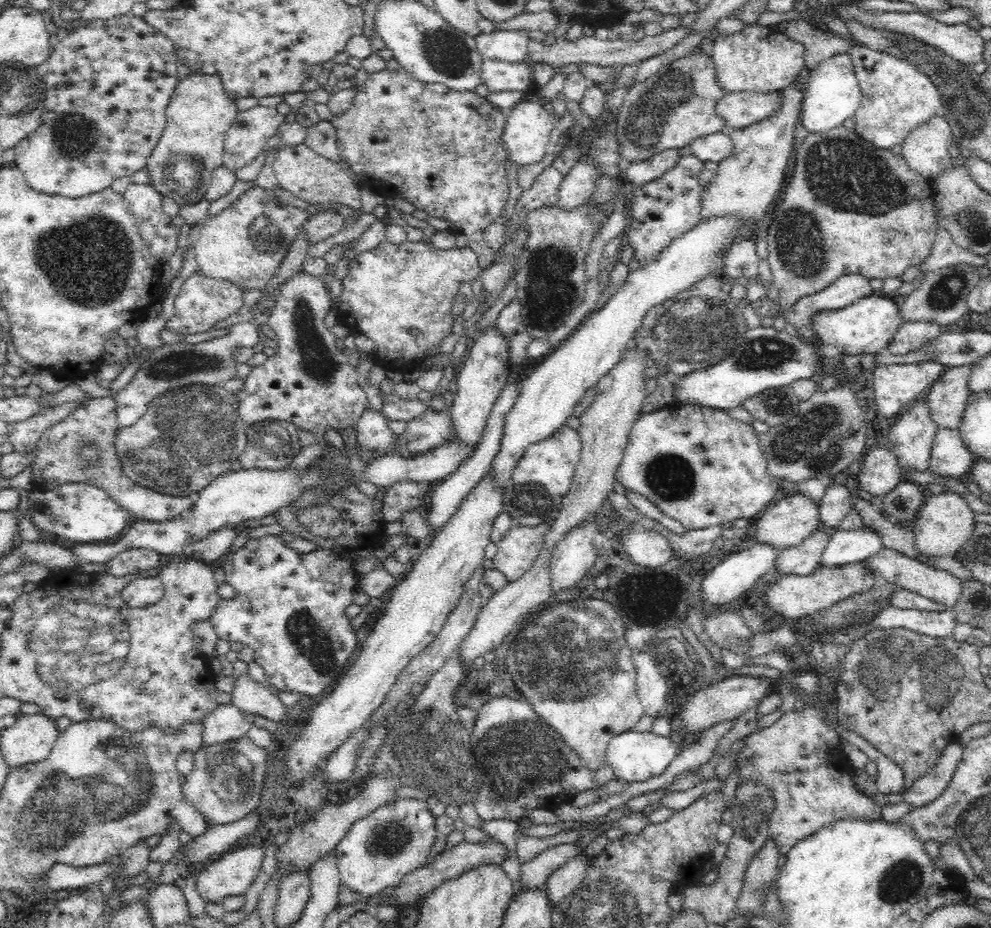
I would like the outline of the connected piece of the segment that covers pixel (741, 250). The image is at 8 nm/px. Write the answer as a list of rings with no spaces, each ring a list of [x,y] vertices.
[[[754,240],[738,241],[723,258],[720,275],[724,279],[737,279],[741,276],[750,279],[758,273],[758,260]]]

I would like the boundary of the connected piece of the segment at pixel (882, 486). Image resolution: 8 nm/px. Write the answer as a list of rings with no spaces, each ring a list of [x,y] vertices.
[[[882,446],[868,448],[863,457],[859,474],[855,477],[858,486],[872,496],[890,492],[901,482],[902,474],[893,454]]]

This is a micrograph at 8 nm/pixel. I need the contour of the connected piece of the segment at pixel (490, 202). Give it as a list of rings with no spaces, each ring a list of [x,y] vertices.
[[[403,67],[397,70],[389,70],[384,68],[381,71],[377,71],[374,73],[368,74],[368,79],[365,81],[362,87],[360,87],[357,90],[357,94],[355,95],[355,98],[353,99],[352,106],[342,114],[339,114],[338,116],[333,116],[333,118],[330,120],[330,122],[333,124],[333,127],[336,129],[337,132],[337,145],[339,148],[339,153],[341,158],[345,159],[347,161],[347,164],[352,168],[352,170],[355,172],[356,176],[361,178],[362,184],[364,186],[370,186],[370,188],[374,188],[378,193],[382,194],[385,198],[386,197],[398,197],[398,198],[404,198],[406,202],[410,202],[410,204],[413,204],[416,209],[418,210],[424,210],[428,216],[435,216],[436,218],[442,218],[442,220],[448,220],[448,222],[452,222],[451,226],[456,230],[456,234],[464,234],[466,236],[466,247],[472,249],[478,256],[479,265],[482,269],[488,268],[489,266],[493,266],[496,263],[496,256],[494,250],[490,249],[487,245],[487,242],[485,241],[484,229],[487,226],[490,226],[490,224],[501,221],[501,216],[505,212],[504,211],[504,205],[506,204],[506,201],[508,200],[508,173],[506,173],[506,162],[507,162],[507,156],[506,151],[504,150],[504,147],[502,147],[502,139],[501,134],[502,130],[504,128],[505,122],[507,120],[507,112],[502,111],[498,106],[492,104],[490,101],[487,100],[487,98],[481,98],[478,96],[478,94],[475,94],[474,91],[466,92],[466,91],[456,91],[448,89],[446,86],[440,83],[423,83],[419,80],[416,80],[414,78],[414,75],[411,72],[408,72],[407,70],[404,70]]]

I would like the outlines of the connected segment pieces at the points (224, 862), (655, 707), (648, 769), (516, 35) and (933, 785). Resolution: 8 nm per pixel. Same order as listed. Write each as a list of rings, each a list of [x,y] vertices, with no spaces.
[[[248,846],[224,853],[201,872],[194,872],[198,894],[207,903],[220,903],[226,896],[244,894],[254,882],[264,858],[262,846]]]
[[[631,649],[634,672],[636,672],[637,693],[645,714],[656,718],[660,710],[666,710],[667,676],[659,668],[650,650]]]
[[[632,730],[614,735],[614,738],[611,738],[608,743],[606,756],[615,779],[630,784],[632,782],[646,782],[650,778],[662,775],[674,761],[679,749],[670,738],[656,735],[652,731],[636,732]]]
[[[498,30],[480,33],[475,43],[482,59],[522,62],[525,60],[529,42],[528,30]]]
[[[960,739],[946,745],[937,764],[912,785],[908,792],[902,793],[904,801],[910,806],[921,808],[940,797],[952,780],[964,749]]]

